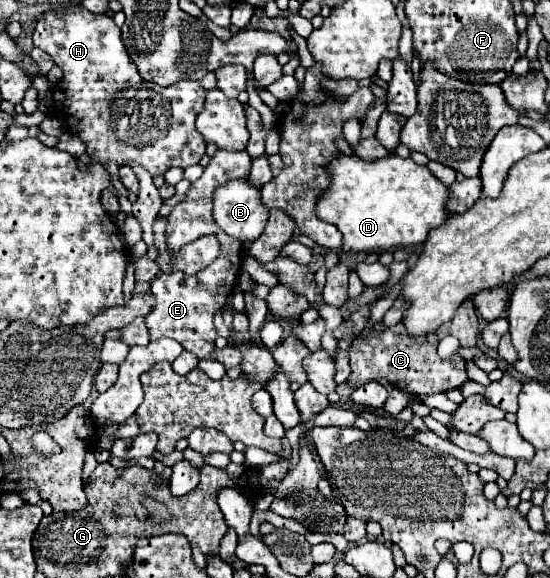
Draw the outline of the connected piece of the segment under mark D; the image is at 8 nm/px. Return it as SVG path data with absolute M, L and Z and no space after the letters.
M390 154L382 160L366 162L358 156L340 156L328 168L332 172L332 182L328 192L322 194L318 200L318 218L334 224L344 234L342 250L368 252L418 246L426 242L426 236L432 228L442 226L450 218L450 212L446 210L450 190L438 178L434 178L428 166L418 166L412 162L412 158L404 160L396 154Z

